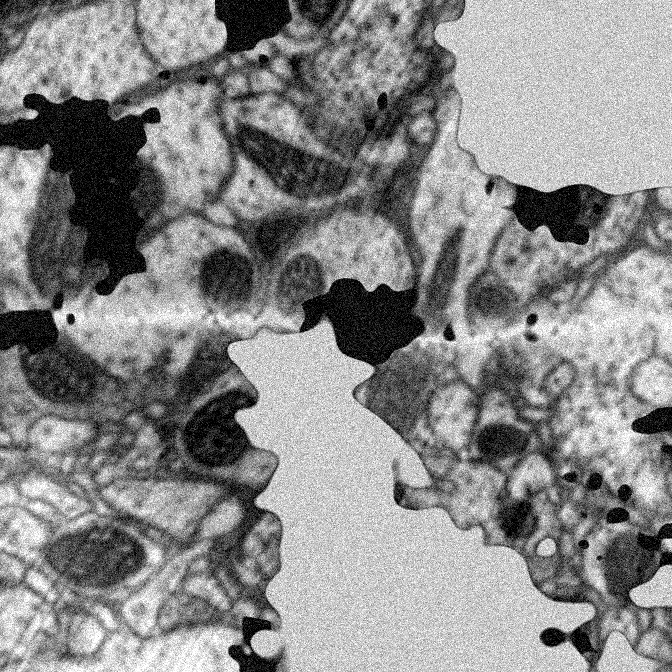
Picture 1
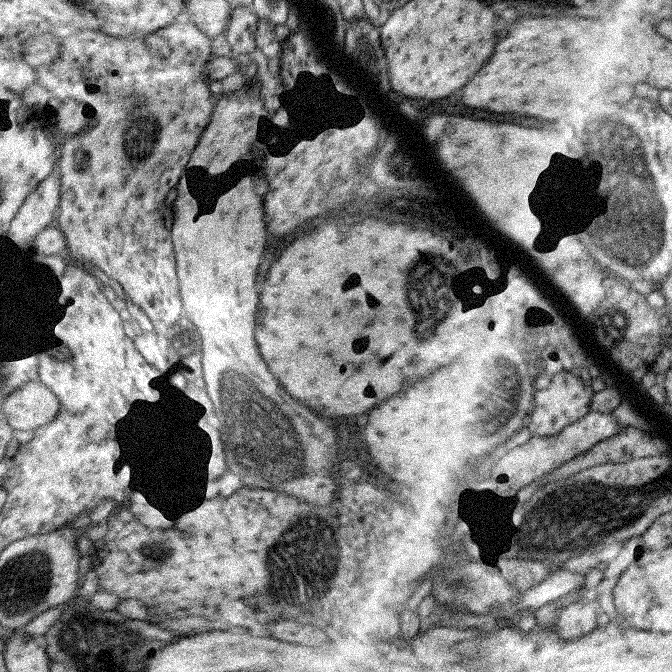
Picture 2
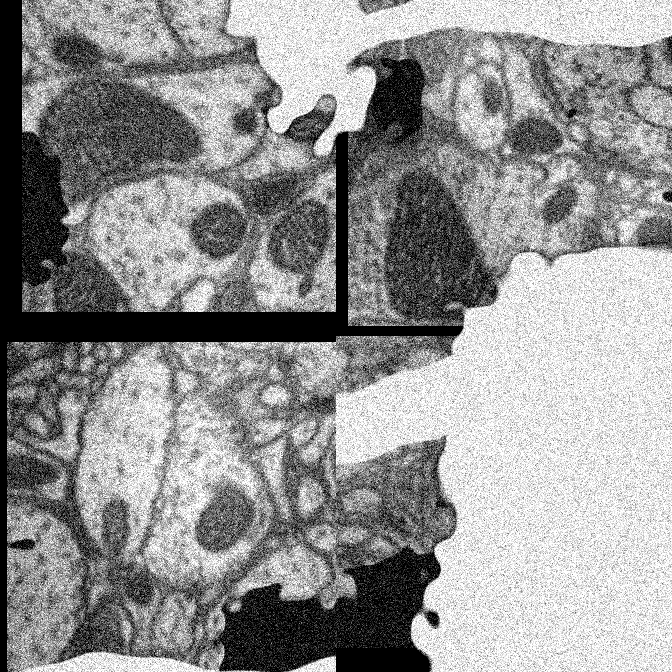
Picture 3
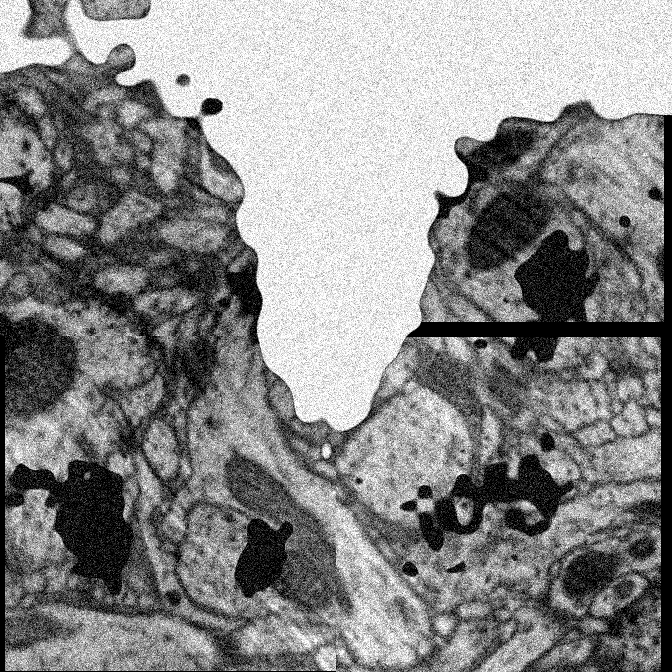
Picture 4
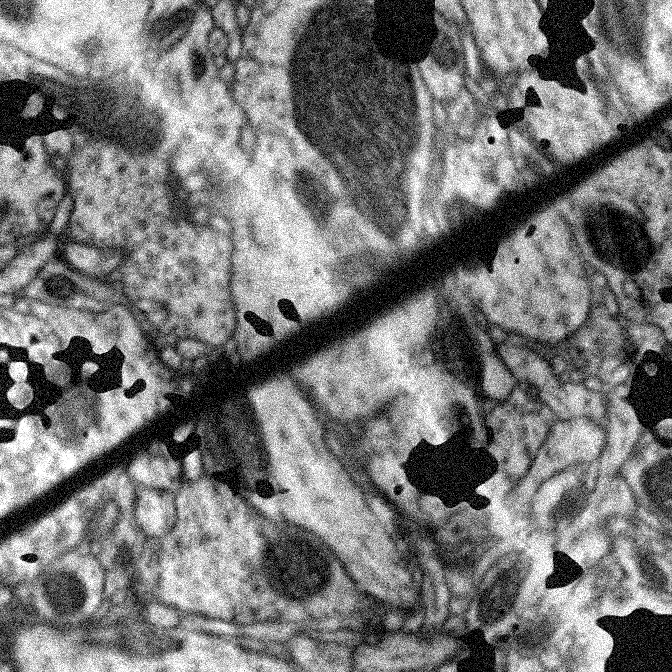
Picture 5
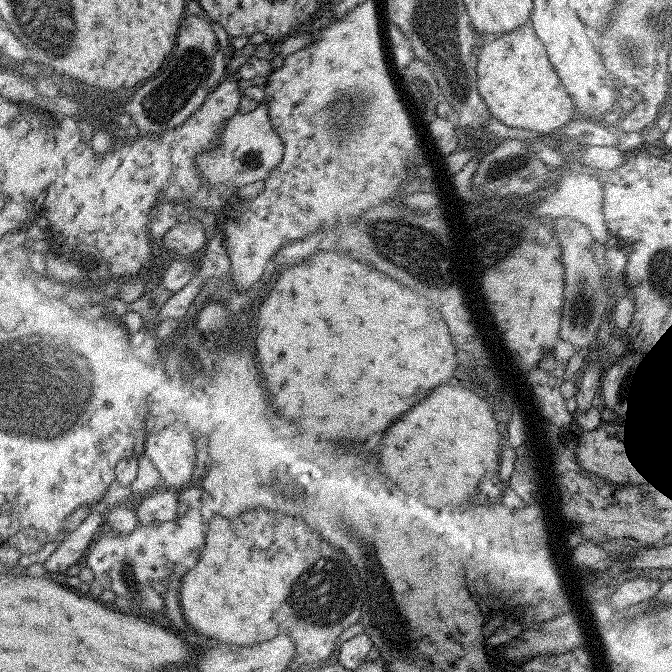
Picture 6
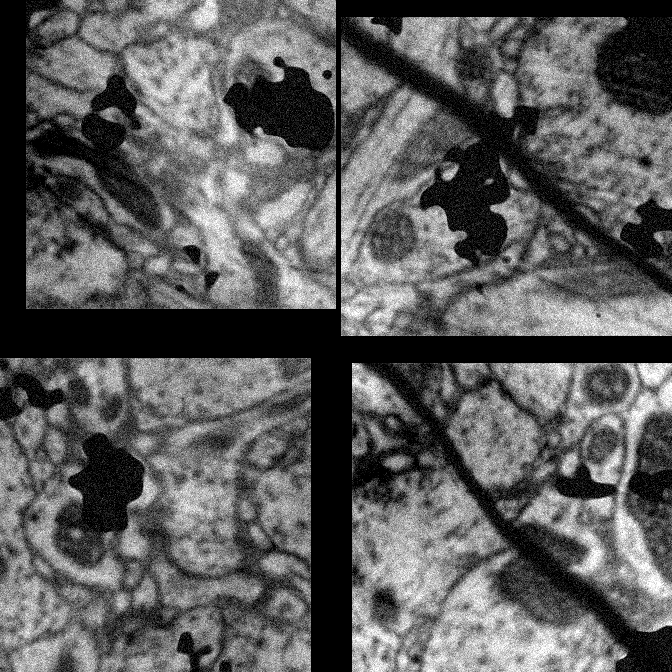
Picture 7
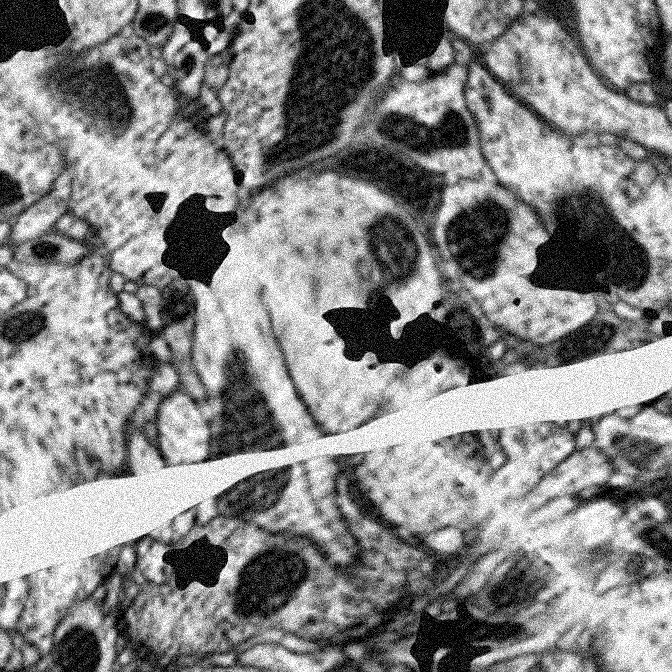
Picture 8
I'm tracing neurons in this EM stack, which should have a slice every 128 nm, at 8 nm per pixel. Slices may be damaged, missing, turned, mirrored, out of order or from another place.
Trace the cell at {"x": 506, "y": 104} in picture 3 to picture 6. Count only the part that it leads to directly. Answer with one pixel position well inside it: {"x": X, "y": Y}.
{"x": 172, "y": 453}

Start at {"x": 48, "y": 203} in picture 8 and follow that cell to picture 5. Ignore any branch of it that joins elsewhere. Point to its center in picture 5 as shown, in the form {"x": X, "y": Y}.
{"x": 18, "y": 272}

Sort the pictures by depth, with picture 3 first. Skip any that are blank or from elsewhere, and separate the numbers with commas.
3, 1, 2, 8, 5, 7, 4, 6

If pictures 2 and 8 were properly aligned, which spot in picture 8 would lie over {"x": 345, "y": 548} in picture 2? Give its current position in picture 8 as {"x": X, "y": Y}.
{"x": 313, "y": 565}

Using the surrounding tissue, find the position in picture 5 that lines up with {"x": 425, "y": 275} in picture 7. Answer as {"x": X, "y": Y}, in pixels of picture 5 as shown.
{"x": 263, "y": 626}

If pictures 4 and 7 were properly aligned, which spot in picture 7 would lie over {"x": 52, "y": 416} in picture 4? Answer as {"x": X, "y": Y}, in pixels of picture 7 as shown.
{"x": 617, "y": 131}

